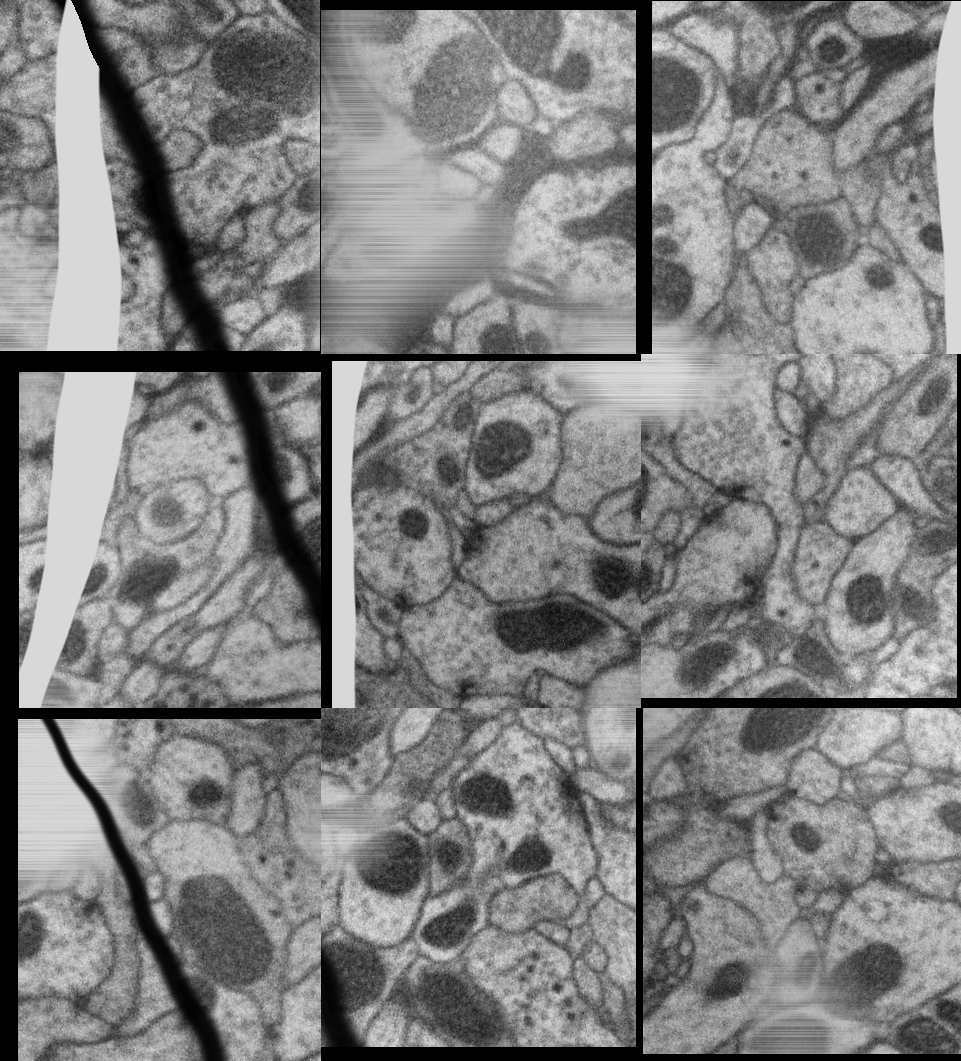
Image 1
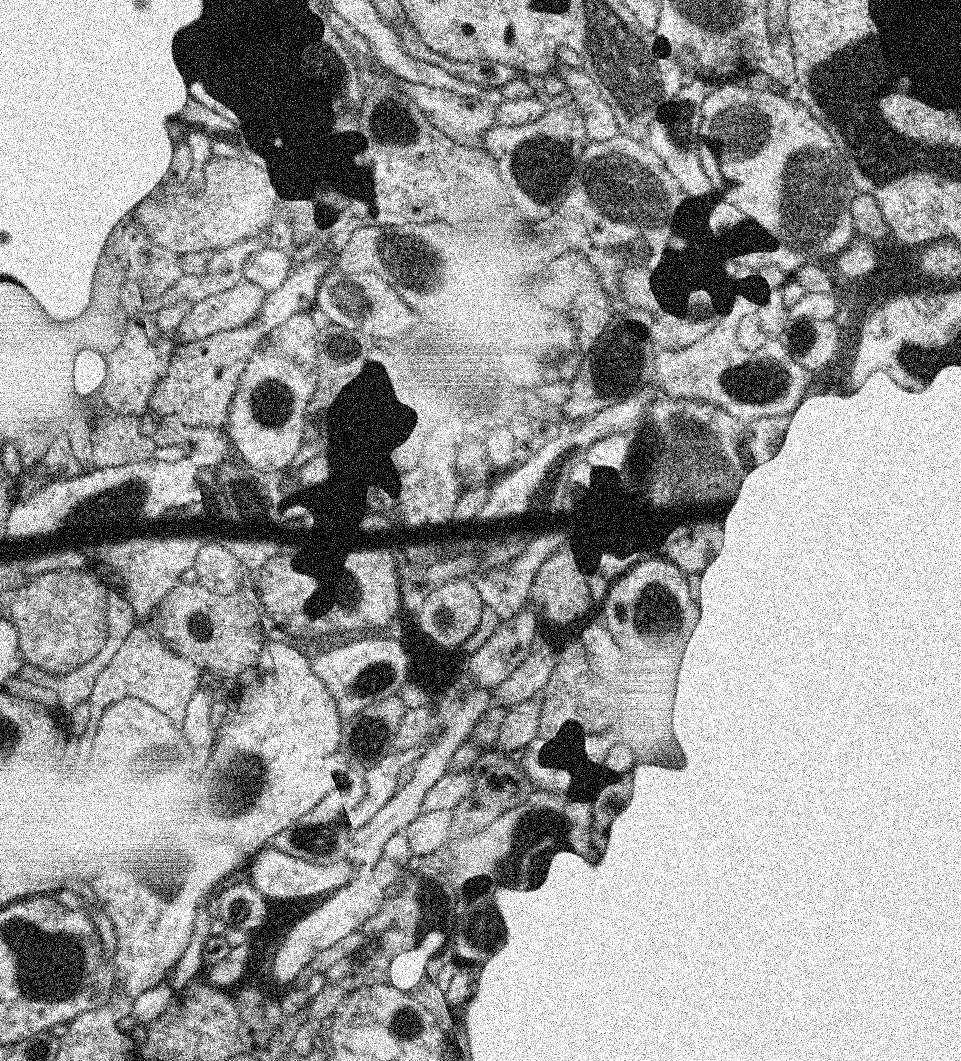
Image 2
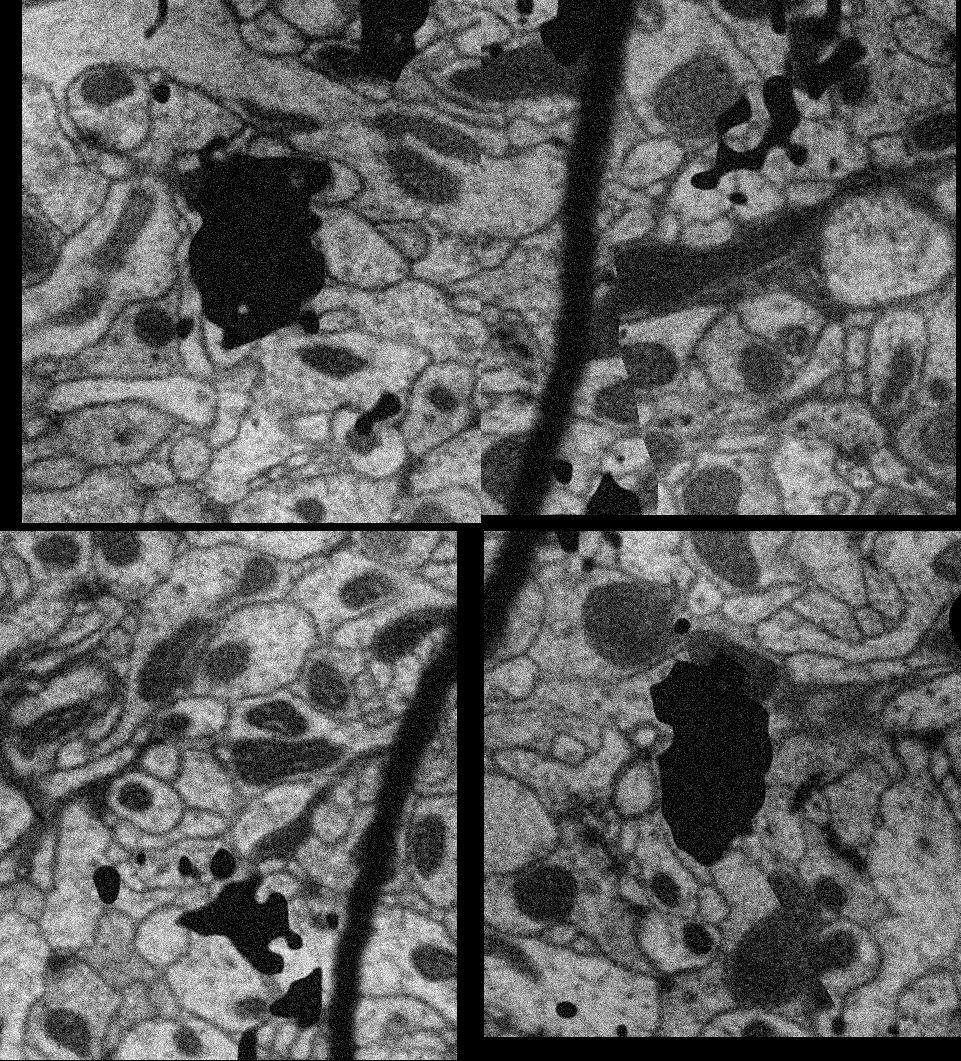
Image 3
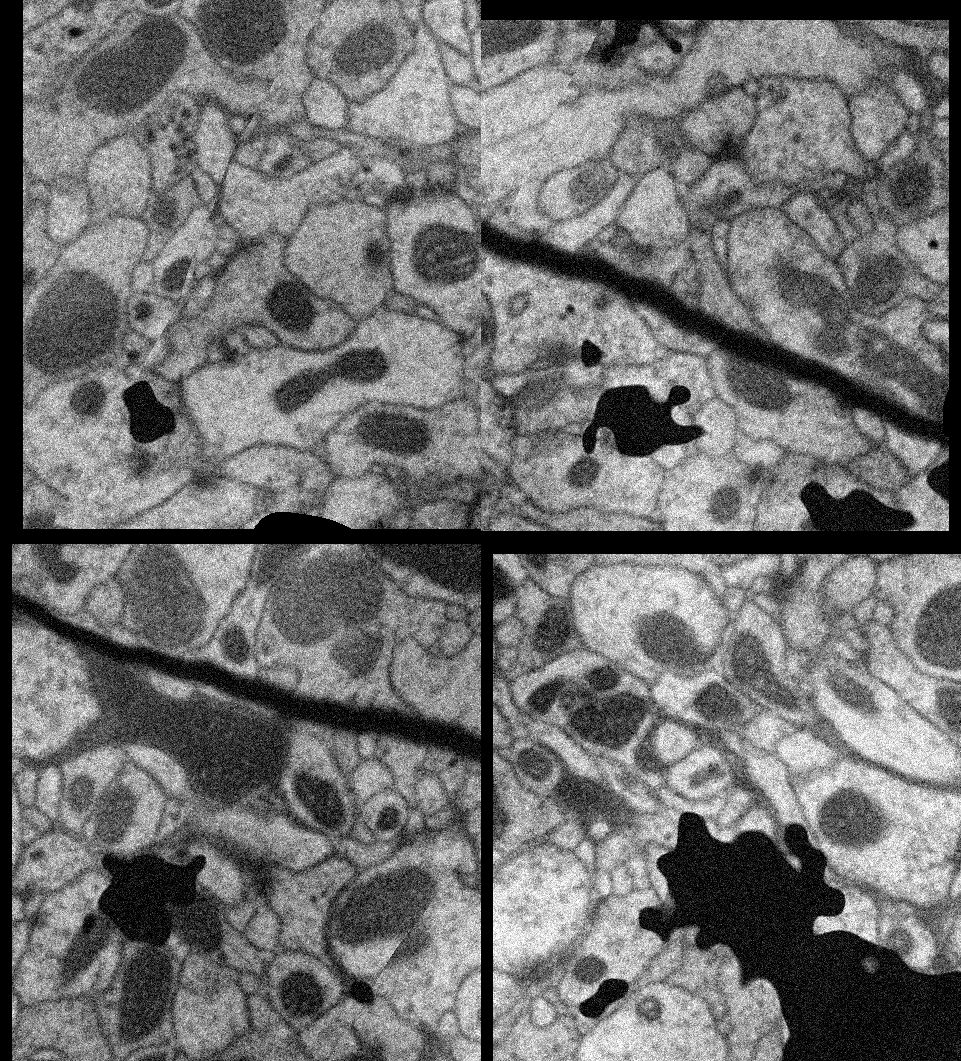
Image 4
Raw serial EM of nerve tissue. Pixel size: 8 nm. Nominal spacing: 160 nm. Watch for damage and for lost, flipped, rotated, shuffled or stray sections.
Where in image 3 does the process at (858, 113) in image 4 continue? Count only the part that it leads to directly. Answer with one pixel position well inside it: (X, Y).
(44, 163)

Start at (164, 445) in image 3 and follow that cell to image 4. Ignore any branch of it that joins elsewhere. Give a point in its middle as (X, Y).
(759, 455)

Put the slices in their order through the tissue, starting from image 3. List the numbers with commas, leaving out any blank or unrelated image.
3, 4, 1, 2

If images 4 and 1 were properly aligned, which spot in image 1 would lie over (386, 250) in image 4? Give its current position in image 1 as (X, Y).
(560, 445)

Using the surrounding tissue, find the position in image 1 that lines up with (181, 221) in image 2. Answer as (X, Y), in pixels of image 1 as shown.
(795, 419)

